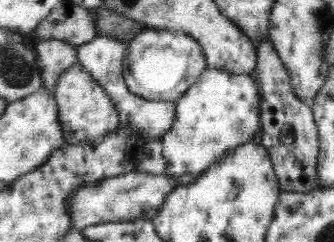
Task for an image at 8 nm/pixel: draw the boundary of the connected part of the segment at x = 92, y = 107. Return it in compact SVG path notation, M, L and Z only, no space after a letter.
M81 64L69 66L59 76L57 83L53 94L57 100L57 110L59 110L65 144L94 142L119 128L119 112L111 100L111 96L105 92L105 88L93 80L93 76Z

